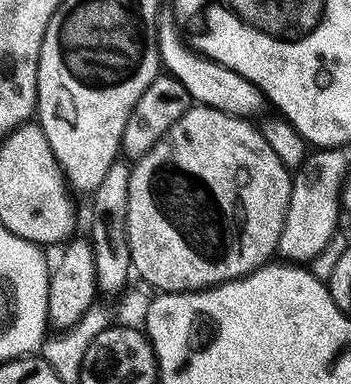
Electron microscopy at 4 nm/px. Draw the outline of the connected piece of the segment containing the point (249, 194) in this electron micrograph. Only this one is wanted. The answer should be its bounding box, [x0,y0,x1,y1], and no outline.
[126,105,292,292]

